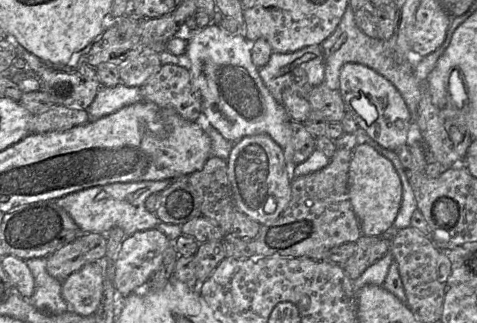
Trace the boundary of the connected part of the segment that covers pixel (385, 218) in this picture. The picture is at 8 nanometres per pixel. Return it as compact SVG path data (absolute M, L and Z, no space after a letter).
M368 144L357 145L352 150L348 192L362 235L387 236L392 230L402 202L402 183L392 162Z

